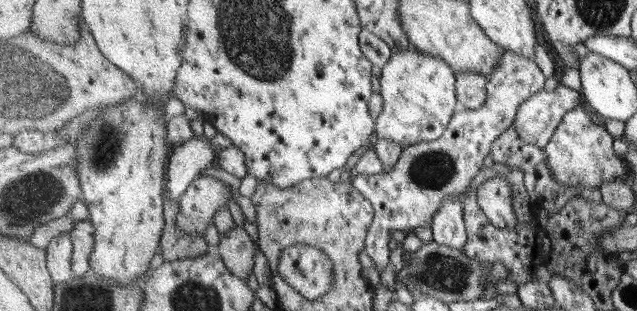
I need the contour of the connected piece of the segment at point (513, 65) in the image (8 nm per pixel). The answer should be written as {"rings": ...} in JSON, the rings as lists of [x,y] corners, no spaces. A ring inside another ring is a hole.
{"rings":[[[504,49],[494,72],[489,78],[487,99],[481,109],[470,110],[466,108],[456,113],[450,121],[449,127],[438,140],[414,144],[414,146],[403,150],[401,158],[392,172],[368,176],[353,174],[354,186],[372,202],[375,209],[375,218],[369,228],[369,236],[367,237],[366,253],[376,264],[377,274],[382,273],[388,262],[390,262],[392,230],[404,230],[410,233],[418,226],[426,226],[428,223],[432,226],[436,212],[440,212],[440,208],[444,204],[443,200],[450,195],[460,197],[463,202],[467,190],[472,186],[472,180],[482,172],[486,156],[492,155],[494,140],[498,140],[498,137],[504,134],[510,128],[510,125],[514,124],[521,104],[538,91],[541,91],[544,88],[544,82],[546,82],[546,77],[544,77],[540,66],[534,60],[530,57],[520,56],[510,49]]]}

